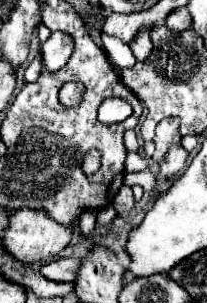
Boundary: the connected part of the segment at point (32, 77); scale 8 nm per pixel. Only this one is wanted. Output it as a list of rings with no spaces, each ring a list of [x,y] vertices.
[[[40,55],[28,65],[28,69],[26,69],[26,75],[24,75],[24,79],[26,79],[26,83],[34,83],[38,77],[40,77],[40,73],[42,73],[42,59],[40,59]]]

